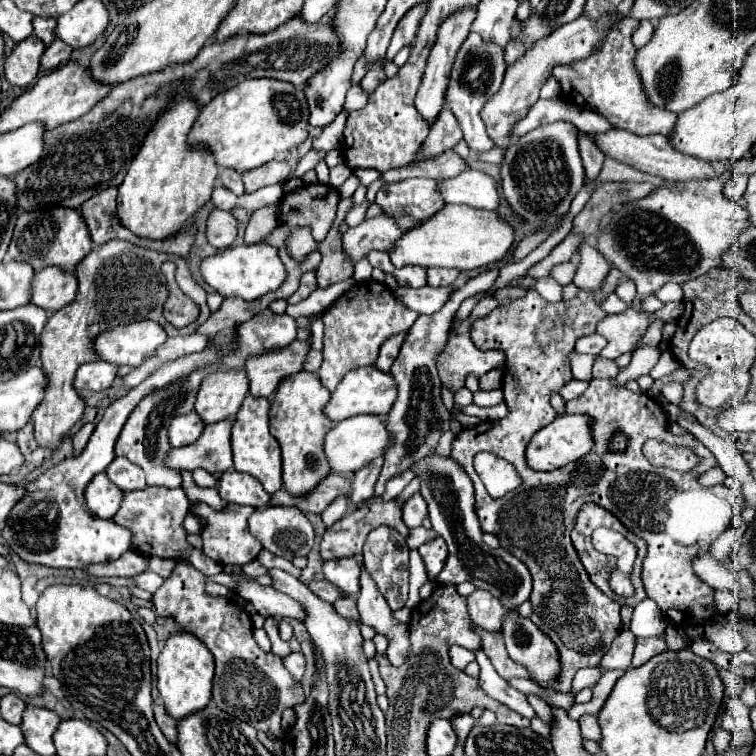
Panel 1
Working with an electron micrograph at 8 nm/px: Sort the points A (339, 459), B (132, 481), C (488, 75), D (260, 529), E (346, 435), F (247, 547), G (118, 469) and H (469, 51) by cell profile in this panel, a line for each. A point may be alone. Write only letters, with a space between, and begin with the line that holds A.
A E
B G
C H
D
F

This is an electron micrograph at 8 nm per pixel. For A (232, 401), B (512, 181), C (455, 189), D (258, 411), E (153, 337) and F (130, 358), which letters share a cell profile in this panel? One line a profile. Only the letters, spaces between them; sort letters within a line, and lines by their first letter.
A
B
C
D
E F

